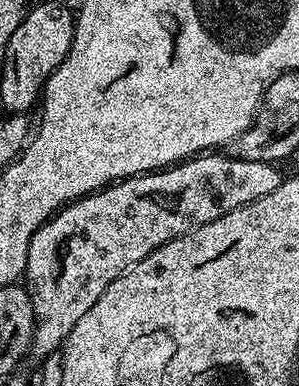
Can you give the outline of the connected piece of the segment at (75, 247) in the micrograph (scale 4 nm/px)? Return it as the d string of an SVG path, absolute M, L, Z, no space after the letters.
M209 151L170 165L168 169L126 177L123 181L90 193L88 197L69 202L64 209L43 222L39 231L31 235L23 278L33 308L32 356L44 359L50 353L58 352L79 319L83 319L83 314L95 304L95 299L99 299L99 295L103 295L103 291L107 291L107 287L115 283L119 275L123 275L135 263L147 259L151 251L255 199L263 199L263 195L271 195L271 191L281 185L283 173L277 170L280 168L274 162L248 161L232 155L220 157L219 154Z

